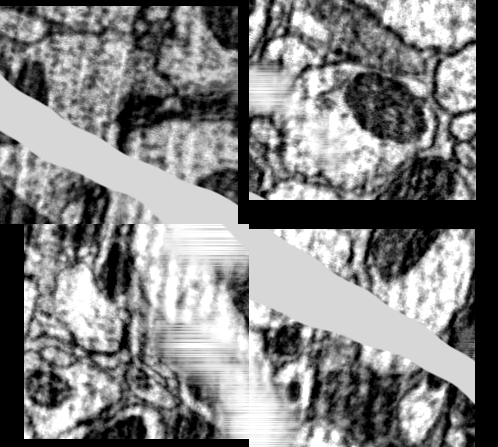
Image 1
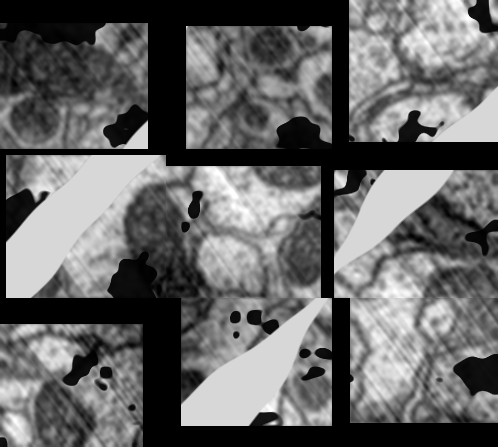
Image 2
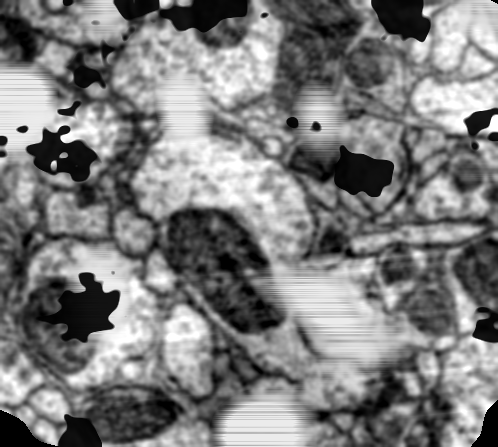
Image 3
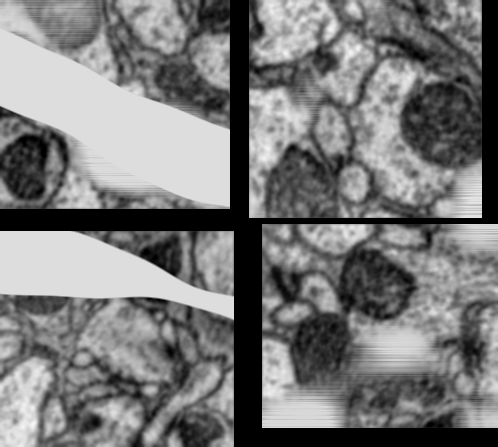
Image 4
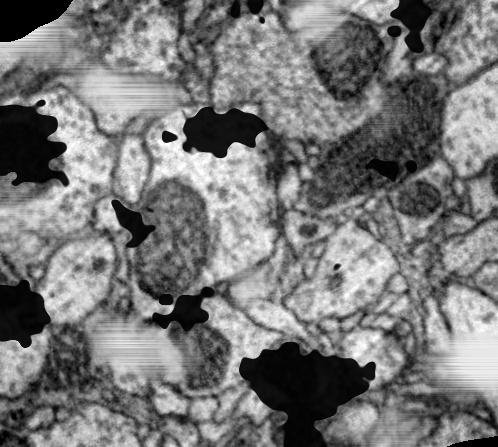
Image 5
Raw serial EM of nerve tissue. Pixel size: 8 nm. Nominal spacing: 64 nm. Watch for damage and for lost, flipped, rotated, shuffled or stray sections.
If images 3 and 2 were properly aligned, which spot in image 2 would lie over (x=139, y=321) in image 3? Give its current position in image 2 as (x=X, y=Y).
(x=242, y=214)

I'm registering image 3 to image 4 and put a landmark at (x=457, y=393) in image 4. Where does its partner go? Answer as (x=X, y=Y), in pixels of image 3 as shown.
(x=283, y=147)

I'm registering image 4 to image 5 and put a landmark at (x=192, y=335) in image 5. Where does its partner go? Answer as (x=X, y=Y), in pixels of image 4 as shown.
(x=35, y=145)

